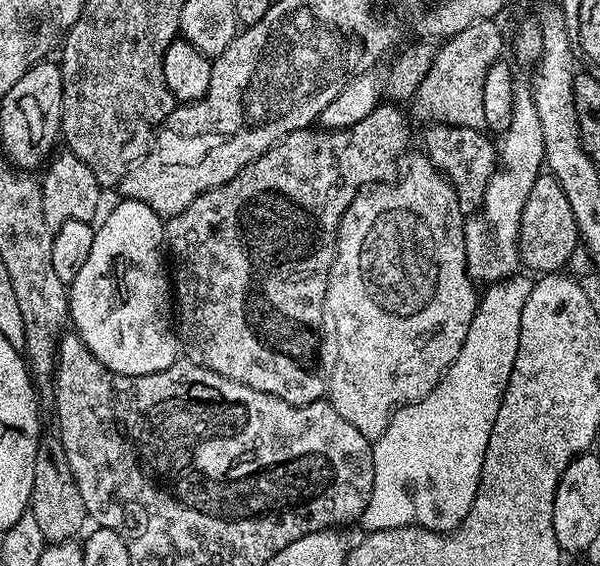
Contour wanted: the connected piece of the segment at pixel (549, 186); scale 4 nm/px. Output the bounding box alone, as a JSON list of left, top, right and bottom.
[519,174,580,274]

